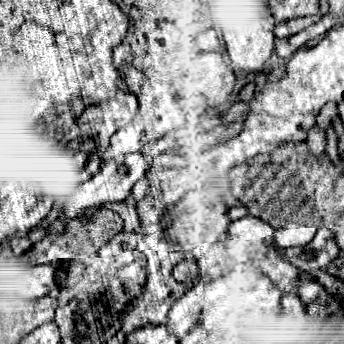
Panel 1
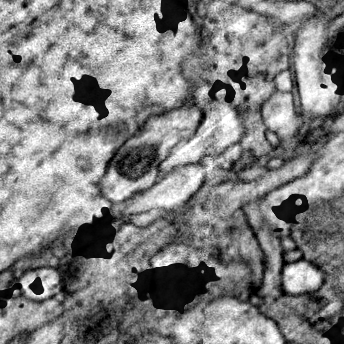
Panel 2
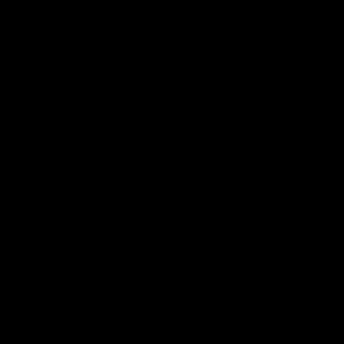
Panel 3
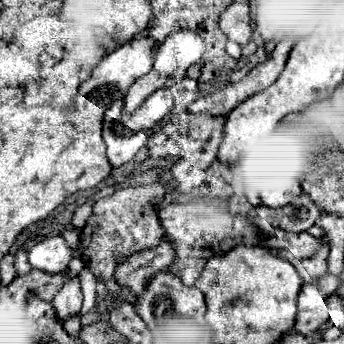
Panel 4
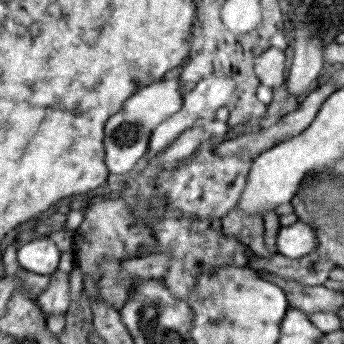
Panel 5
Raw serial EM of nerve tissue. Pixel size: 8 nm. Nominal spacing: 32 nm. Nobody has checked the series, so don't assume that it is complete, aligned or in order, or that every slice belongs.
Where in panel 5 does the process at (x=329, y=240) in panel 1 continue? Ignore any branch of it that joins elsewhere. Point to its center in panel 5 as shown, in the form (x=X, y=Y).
(x=313, y=271)

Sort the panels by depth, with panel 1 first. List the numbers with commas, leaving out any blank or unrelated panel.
1, 2, 4, 5

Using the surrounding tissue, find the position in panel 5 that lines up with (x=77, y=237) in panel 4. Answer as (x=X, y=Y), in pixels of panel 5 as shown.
(x=68, y=240)

